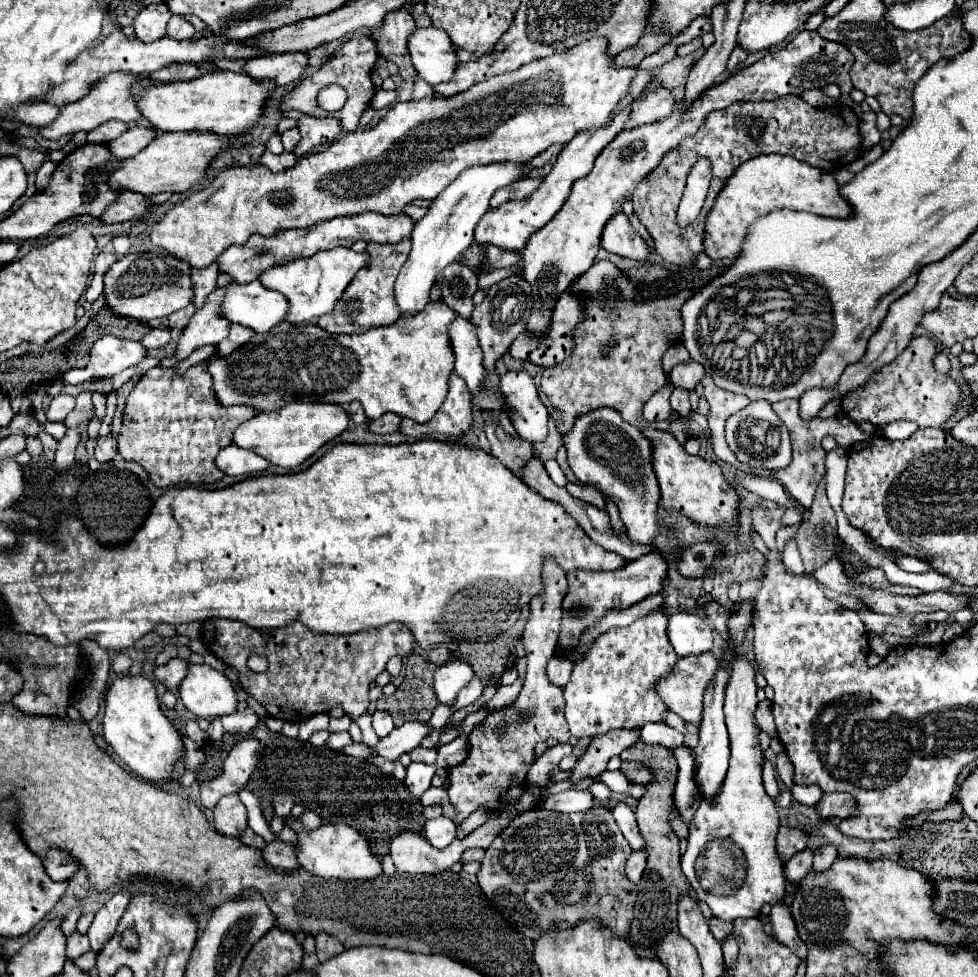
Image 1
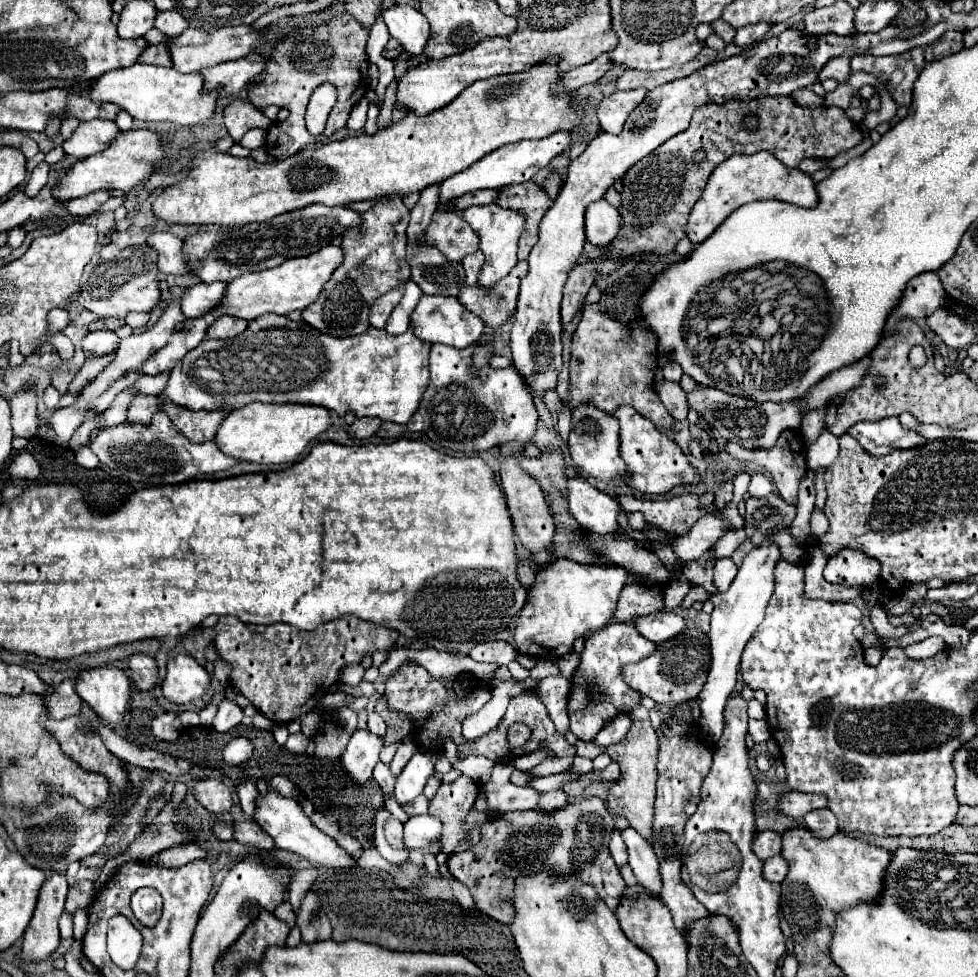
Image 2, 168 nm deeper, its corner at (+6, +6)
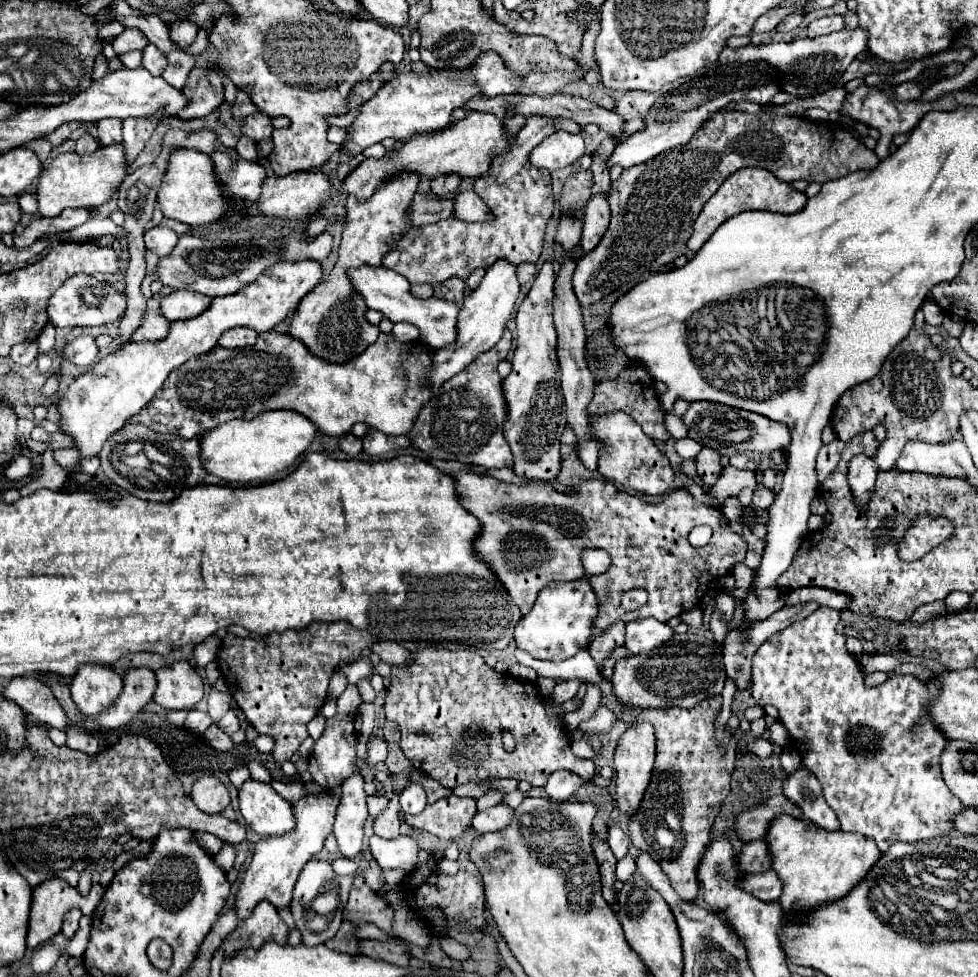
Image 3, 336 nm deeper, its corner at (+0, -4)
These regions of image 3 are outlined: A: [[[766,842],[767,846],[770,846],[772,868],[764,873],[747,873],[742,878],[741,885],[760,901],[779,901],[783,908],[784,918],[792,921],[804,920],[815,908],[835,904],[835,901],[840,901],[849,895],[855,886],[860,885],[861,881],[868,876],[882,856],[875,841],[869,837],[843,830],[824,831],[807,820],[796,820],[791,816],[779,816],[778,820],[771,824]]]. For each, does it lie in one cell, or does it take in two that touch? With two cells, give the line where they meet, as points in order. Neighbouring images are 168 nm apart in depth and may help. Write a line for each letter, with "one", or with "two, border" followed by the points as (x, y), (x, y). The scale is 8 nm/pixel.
A: two, border (772, 868), (782, 884), (782, 891), (778, 896), (778, 900)

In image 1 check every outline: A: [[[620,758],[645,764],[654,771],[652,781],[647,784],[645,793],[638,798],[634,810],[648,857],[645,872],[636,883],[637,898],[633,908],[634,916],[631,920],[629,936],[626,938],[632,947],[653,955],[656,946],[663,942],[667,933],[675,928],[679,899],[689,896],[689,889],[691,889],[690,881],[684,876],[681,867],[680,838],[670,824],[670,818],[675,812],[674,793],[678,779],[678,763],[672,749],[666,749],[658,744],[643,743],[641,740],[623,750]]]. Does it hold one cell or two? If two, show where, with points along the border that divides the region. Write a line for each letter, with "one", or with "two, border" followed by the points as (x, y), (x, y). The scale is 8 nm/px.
A: one

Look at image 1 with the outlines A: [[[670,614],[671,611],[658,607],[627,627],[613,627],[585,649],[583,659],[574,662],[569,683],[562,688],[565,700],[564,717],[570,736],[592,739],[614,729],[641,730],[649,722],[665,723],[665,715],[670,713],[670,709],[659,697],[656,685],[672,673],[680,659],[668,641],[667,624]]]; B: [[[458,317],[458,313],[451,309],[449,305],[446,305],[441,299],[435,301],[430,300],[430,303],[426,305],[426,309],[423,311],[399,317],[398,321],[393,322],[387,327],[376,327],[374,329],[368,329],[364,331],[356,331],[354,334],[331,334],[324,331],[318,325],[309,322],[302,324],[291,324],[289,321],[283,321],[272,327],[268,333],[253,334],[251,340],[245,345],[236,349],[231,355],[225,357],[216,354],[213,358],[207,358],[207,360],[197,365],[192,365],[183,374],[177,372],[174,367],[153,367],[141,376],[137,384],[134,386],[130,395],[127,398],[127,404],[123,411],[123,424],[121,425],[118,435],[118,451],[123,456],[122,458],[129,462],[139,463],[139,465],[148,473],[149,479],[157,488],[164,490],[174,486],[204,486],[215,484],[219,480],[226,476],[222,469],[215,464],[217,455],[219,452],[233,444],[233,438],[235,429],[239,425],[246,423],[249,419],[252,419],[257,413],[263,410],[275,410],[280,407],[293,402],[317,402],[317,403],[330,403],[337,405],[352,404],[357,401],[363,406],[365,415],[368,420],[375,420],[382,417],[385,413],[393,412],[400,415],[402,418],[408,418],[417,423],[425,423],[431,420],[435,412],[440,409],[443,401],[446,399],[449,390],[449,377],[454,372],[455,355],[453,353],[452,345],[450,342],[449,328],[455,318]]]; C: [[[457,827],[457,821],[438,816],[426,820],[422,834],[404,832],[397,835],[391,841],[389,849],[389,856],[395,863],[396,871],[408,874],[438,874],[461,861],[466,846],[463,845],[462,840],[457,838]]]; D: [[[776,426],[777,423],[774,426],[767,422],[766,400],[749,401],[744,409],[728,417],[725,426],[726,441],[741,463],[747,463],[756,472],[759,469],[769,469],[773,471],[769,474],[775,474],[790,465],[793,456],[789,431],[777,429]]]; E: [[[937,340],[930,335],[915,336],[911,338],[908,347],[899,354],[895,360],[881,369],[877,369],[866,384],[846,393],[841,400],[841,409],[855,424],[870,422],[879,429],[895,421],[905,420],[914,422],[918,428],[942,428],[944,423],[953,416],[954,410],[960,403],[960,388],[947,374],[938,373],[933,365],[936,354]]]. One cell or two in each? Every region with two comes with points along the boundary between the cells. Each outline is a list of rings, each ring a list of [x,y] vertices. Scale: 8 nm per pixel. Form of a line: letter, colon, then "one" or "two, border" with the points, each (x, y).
A: one
B: two, border (211, 359), (207, 367), (218, 402), (223, 405), (247, 404), (259, 411)
C: two, border (421, 835), (437, 848), (447, 846), (456, 838)
D: one
E: one

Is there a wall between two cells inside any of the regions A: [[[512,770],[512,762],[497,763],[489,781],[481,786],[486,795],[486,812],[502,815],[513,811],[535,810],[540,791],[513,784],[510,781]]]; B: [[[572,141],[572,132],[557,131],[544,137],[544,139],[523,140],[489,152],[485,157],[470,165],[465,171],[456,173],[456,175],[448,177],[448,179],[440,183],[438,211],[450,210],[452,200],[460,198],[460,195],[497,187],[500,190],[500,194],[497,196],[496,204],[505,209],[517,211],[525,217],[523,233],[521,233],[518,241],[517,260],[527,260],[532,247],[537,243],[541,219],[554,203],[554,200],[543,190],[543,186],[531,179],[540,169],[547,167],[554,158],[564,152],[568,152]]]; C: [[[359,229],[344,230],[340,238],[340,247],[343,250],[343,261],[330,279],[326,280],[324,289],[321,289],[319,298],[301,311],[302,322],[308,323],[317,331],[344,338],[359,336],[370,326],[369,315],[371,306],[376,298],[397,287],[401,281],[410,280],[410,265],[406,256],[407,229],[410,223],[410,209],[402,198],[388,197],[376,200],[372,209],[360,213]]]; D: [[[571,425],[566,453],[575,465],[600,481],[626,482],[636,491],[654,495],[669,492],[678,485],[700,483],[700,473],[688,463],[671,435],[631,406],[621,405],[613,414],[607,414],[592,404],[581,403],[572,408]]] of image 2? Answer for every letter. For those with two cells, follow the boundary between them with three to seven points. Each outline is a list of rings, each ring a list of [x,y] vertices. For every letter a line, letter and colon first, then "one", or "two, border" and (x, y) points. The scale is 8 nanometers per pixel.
A: one
B: two, border (530, 180), (510, 183), (499, 189)
C: one
D: two, border (613, 414), (612, 416), (619, 424), (618, 450), (625, 465), (624, 481)

